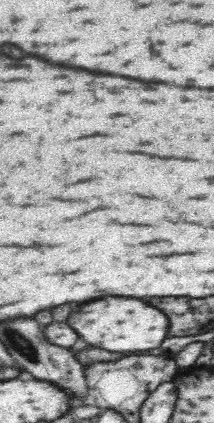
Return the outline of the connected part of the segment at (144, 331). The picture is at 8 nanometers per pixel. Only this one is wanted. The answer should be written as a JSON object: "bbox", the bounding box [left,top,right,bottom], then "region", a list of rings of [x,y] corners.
{"bbox":[67,296,169,352],"region":[[[109,296],[103,300],[87,302],[83,308],[75,310],[67,324],[91,346],[103,348],[109,352],[137,352],[137,350],[151,350],[159,348],[161,342],[167,338],[169,322],[165,314],[143,300],[137,298],[123,298],[123,296]]]}

